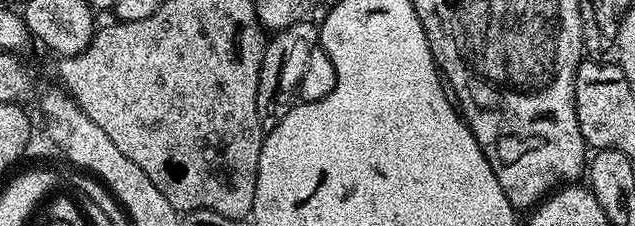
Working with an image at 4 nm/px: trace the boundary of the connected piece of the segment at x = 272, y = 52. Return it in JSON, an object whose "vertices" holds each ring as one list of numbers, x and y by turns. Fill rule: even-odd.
{"vertices":[[305,18,297,22,296,24,291,24,290,26,286,26,285,28,279,29,275,33,276,36,267,41,264,45,264,57,262,58,262,66,260,67,260,77,258,78,258,118,260,119,260,124,262,127,264,127,265,130,273,128,274,126,278,126,278,122,282,122,282,118,286,118,286,114,291,110,291,108,297,103,298,97,296,97,296,91,300,88,300,83,304,80,304,75,308,72,308,63,312,60,312,51,316,48,316,43,320,42,322,40,319,27,314,23,311,24,311,19]]}

